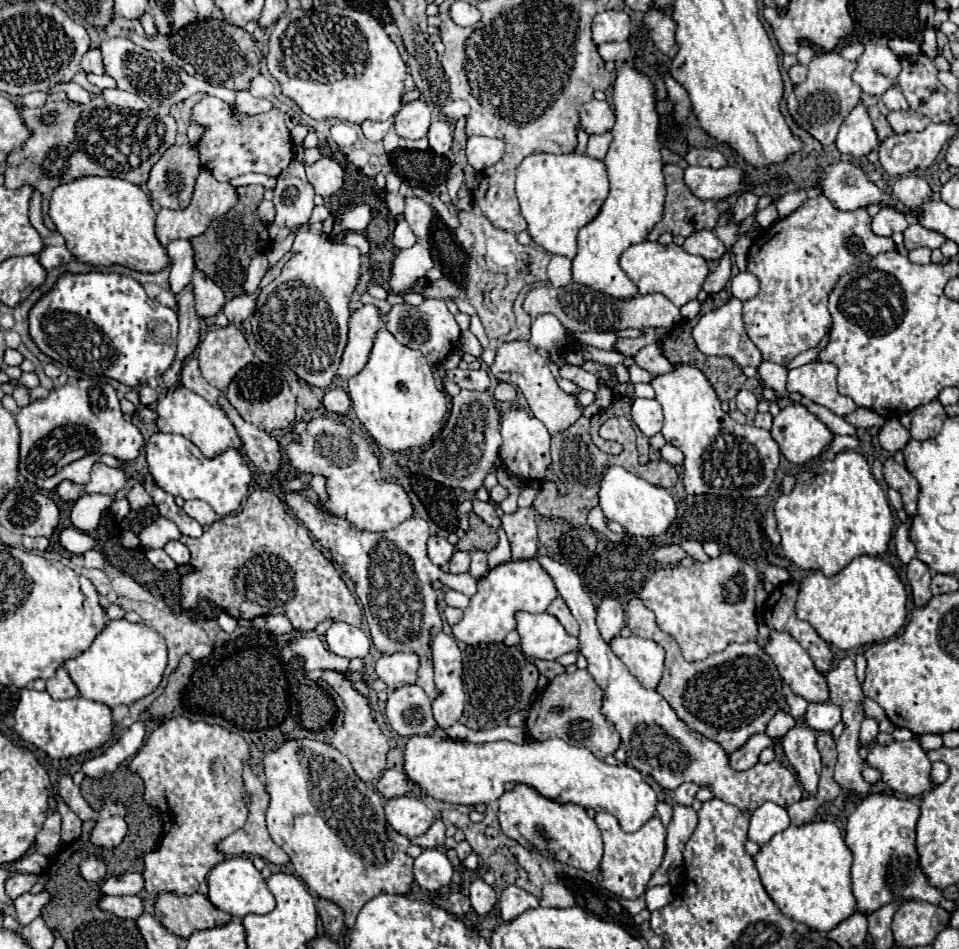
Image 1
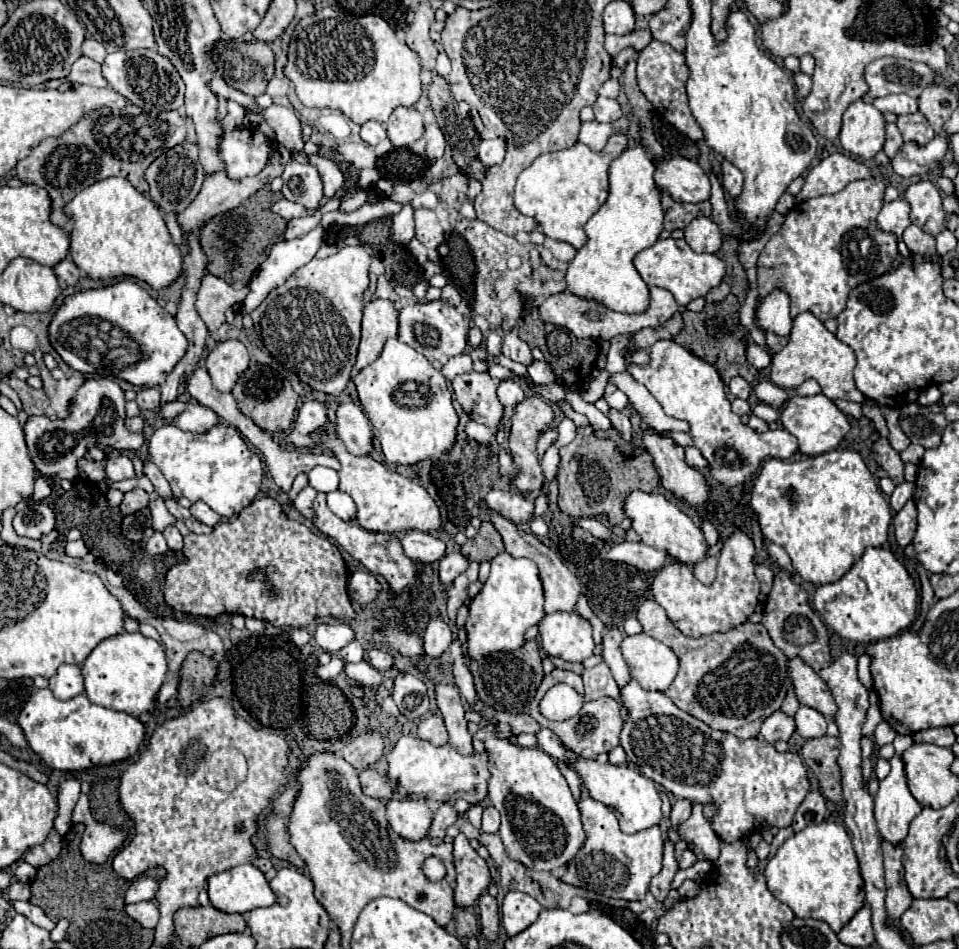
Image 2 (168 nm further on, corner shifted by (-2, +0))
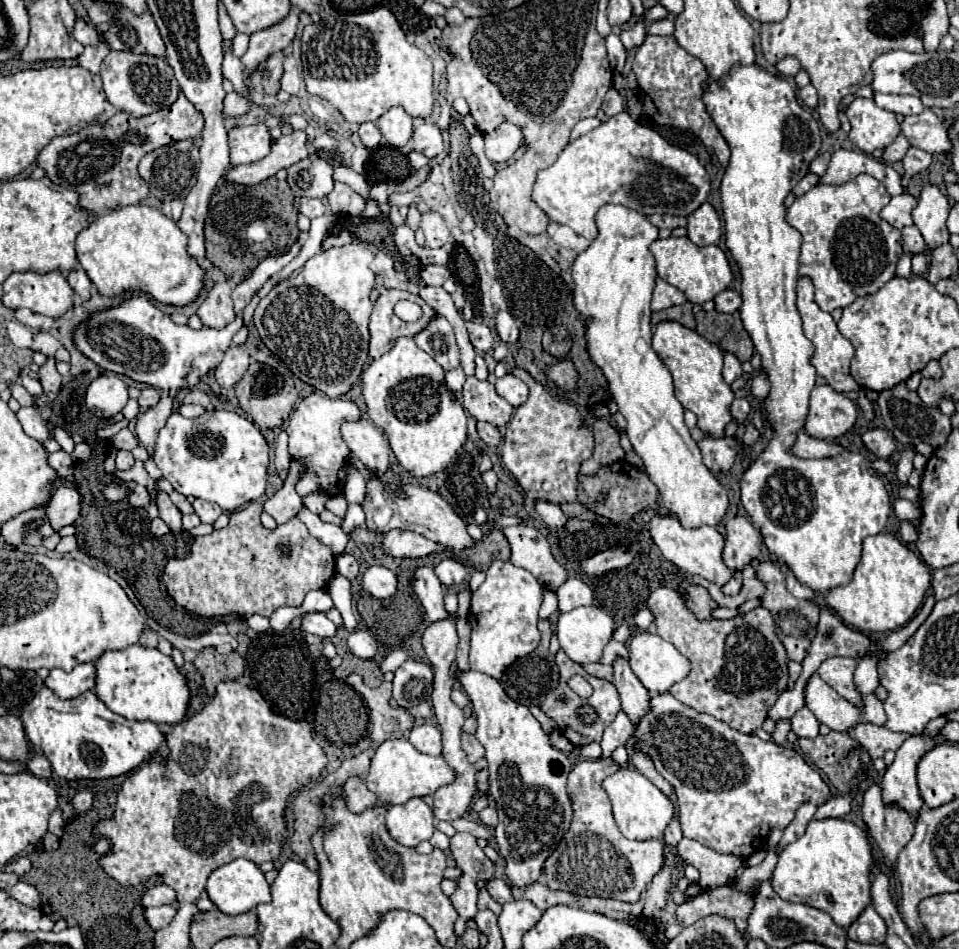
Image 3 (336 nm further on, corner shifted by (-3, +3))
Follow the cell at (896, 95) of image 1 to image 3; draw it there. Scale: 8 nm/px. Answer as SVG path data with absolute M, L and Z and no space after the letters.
M875 93L873 95L875 103L891 113L901 113L901 115L917 115L921 113L925 107L919 101L919 97L911 97L911 95L883 95L883 93Z

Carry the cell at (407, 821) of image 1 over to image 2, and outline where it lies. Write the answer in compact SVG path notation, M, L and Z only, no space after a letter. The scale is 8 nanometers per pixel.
M422 798L412 800L390 800L386 806L386 820L392 830L404 840L422 840L428 836L428 828L432 824L432 812Z

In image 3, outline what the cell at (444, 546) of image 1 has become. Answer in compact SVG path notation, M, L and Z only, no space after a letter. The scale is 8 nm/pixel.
M393 529L393 531L385 533L383 549L393 557L405 559L405 557L425 557L425 555L437 551L437 545L419 533Z

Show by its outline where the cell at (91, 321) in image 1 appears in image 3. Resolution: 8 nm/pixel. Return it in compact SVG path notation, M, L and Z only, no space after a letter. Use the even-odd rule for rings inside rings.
M139 293L117 307L95 311L91 317L83 319L73 329L73 343L87 359L107 371L127 375L133 381L147 383L155 389L177 391L199 383L203 375L219 365L241 325L243 317L237 313L223 329L203 327L201 331L195 331L189 325L173 323L171 317L165 315L145 293ZM187 375L189 381L185 379Z

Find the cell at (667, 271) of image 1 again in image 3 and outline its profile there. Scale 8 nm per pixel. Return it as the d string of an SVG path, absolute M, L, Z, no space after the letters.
M667 237L667 239L657 239L651 245L651 255L655 259L657 277L677 287L679 291L683 291L689 303L701 305L705 301L711 301L717 293L725 291L733 281L727 257L723 249L719 249L717 245L699 247L699 245L693 245L689 237Z

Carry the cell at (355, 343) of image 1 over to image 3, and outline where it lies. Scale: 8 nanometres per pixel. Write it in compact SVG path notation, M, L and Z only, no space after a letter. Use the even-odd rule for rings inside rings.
M383 289L379 299L375 301L371 319L369 319L369 357L371 359L379 359L383 353L387 353L387 349L391 349L391 345L395 343L397 337L415 337L415 333L419 333L419 329L423 329L423 325L427 325L427 321L435 317L435 311L419 297L419 295L411 295L407 291L399 291L399 289ZM399 299L409 299L413 303L417 303L423 309L423 317L415 323L405 323L401 321L395 313L393 313L393 305Z

